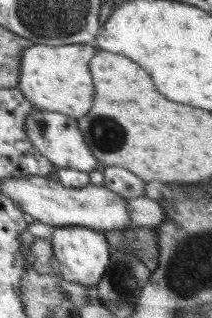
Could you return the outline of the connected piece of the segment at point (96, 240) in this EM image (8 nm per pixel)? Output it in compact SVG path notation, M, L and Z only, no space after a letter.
M55 227L49 240L52 241L54 257L59 262L57 271L64 280L83 286L97 286L109 266L109 243L103 233L86 227Z

